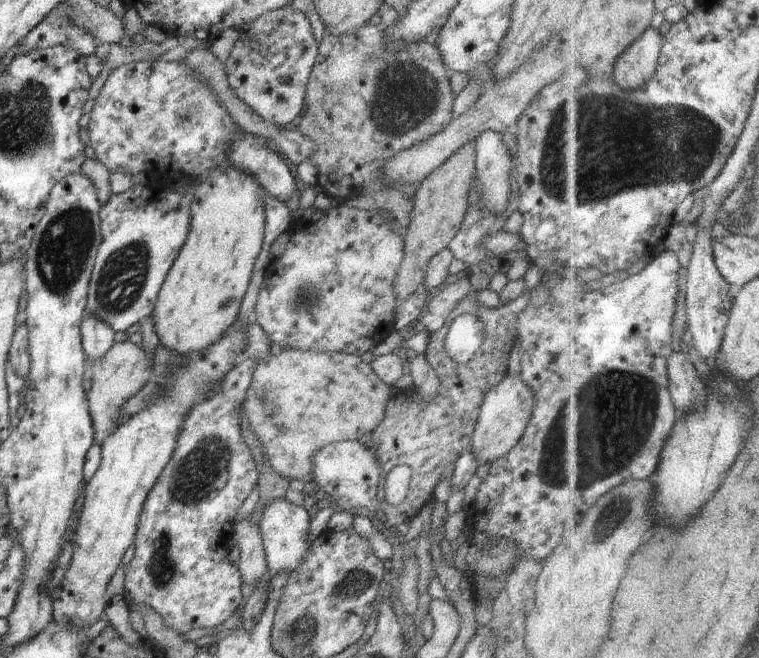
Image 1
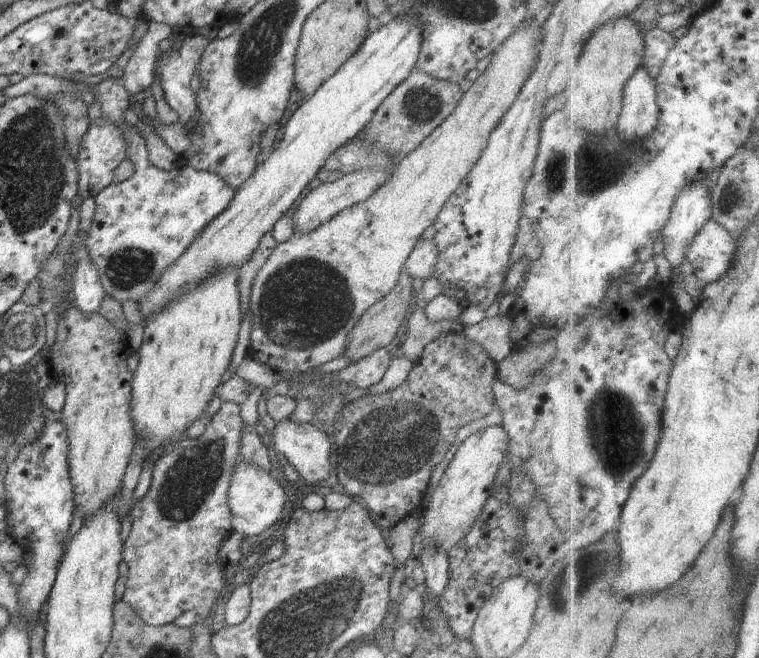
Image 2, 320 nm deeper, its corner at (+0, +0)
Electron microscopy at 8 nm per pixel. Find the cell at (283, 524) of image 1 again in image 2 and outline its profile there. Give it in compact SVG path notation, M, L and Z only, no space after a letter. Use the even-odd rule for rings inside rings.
M250 461L238 463L231 474L228 487L228 506L232 513L231 525L242 536L258 535L279 522L286 504L284 485L262 467Z

